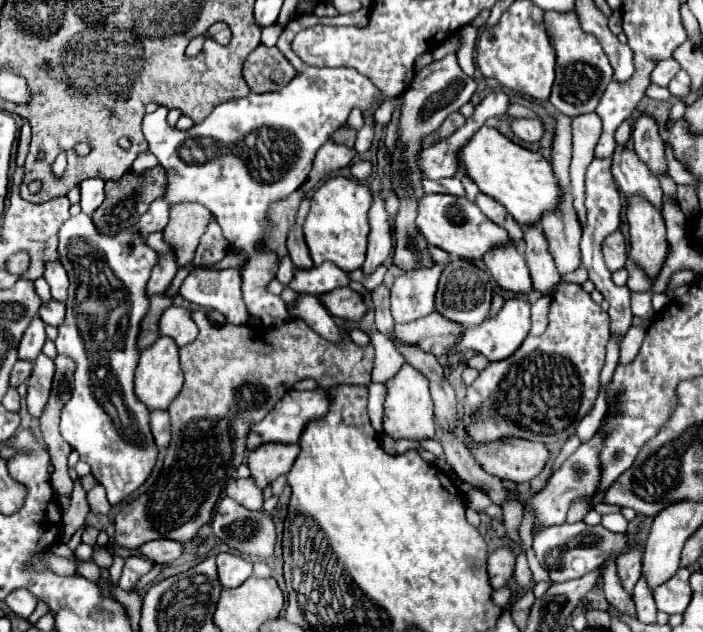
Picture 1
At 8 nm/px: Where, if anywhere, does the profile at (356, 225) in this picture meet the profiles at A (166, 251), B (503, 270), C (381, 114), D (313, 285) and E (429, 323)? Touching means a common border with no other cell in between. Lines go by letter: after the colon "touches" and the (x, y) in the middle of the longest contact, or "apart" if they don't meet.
A: apart
B: apart
C: apart
D: touches (334, 264)
E: apart

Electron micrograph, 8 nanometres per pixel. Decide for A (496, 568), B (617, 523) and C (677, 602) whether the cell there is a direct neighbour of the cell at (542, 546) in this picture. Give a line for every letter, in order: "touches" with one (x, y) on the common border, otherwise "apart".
A: apart
B: touches (611, 530)
C: apart

